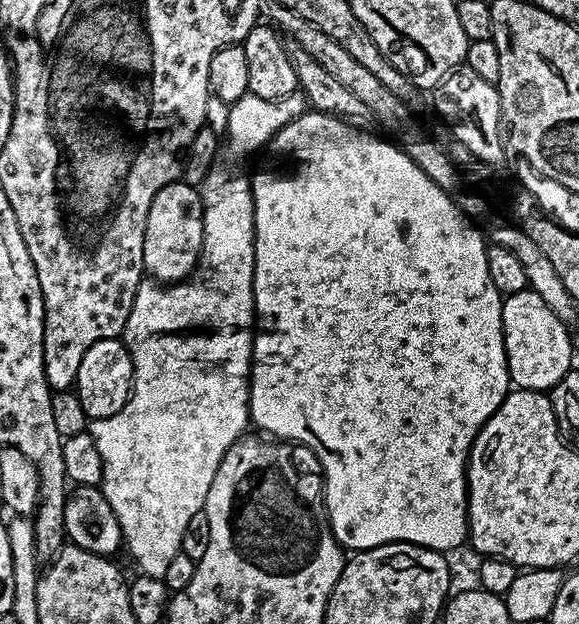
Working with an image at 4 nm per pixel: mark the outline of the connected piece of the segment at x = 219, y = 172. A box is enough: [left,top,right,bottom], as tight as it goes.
[87,93,306,579]

